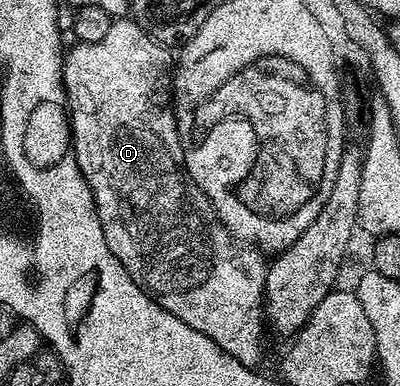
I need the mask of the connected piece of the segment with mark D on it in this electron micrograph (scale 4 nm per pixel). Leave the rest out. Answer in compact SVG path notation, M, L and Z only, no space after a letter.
M130 17L116 18L109 25L109 33L102 41L76 42L74 46L75 48L72 51L70 48L63 57L63 89L67 93L73 157L81 169L83 179L93 193L97 217L101 221L101 229L105 233L105 241L109 245L113 257L117 257L117 261L121 261L121 265L125 265L129 277L133 277L135 284L147 292L152 299L155 299L157 305L169 309L169 313L173 313L173 317L181 317L181 321L185 321L185 325L189 325L189 329L197 329L197 333L205 333L205 337L217 341L217 345L221 345L221 349L225 349L225 353L229 353L229 357L237 357L237 361L241 361L246 367L258 368L260 366L259 358L263 355L263 331L265 332L263 294L265 293L269 263L264 252L260 251L258 247L244 245L232 235L229 228L219 220L219 215L213 209L209 197L205 197L203 190L187 174L187 168L183 165L183 141L179 138L177 107L173 102L172 52L157 42L140 23L136 23Z

